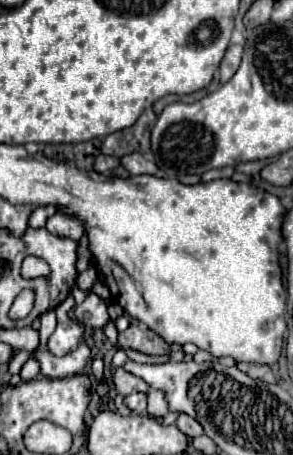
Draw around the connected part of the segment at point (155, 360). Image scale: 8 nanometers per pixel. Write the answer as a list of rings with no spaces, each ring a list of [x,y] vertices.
[[[127,348],[127,350],[125,350],[125,354],[127,354],[127,356],[129,356],[133,362],[139,362],[139,364],[161,364],[169,360],[167,355],[145,356],[145,354],[135,352],[135,350],[131,350],[131,348]]]

